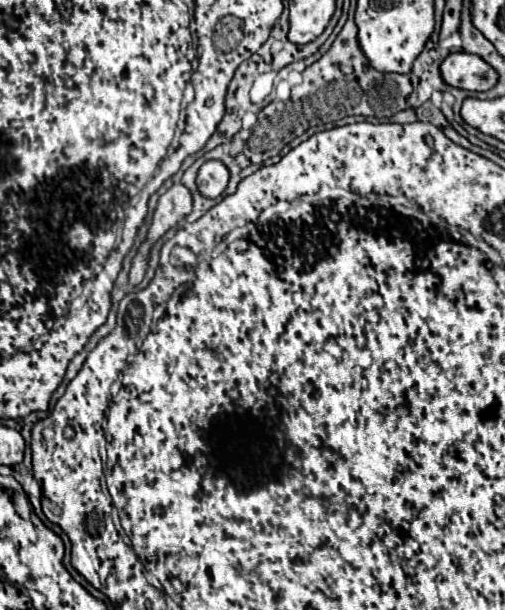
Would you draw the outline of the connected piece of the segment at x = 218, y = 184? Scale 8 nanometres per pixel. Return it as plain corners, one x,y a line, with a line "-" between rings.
208,160
200,166
198,170
198,176
196,176
196,186
198,186
198,192
204,196
204,198
218,198
226,184
228,184
228,168
218,162
218,160

